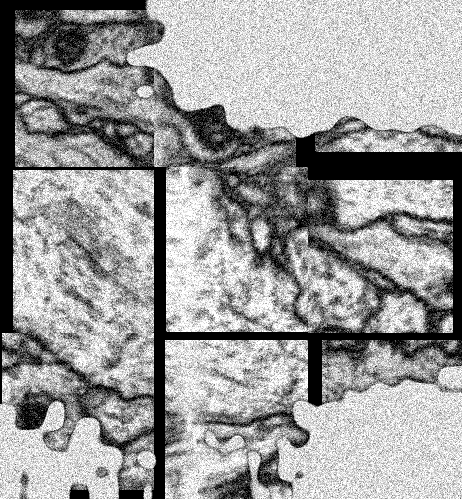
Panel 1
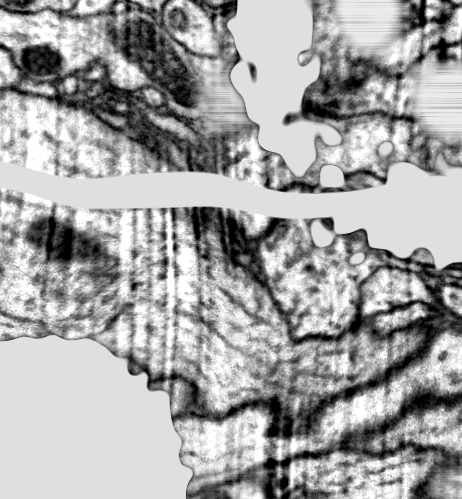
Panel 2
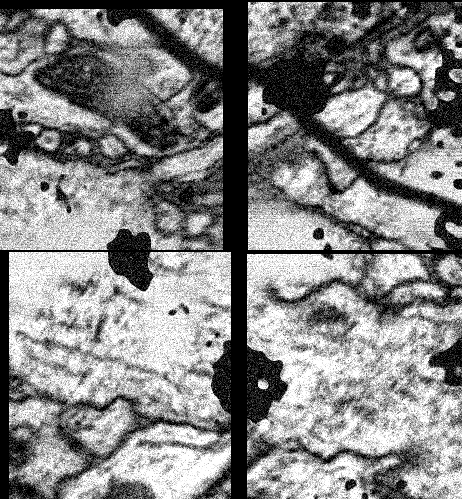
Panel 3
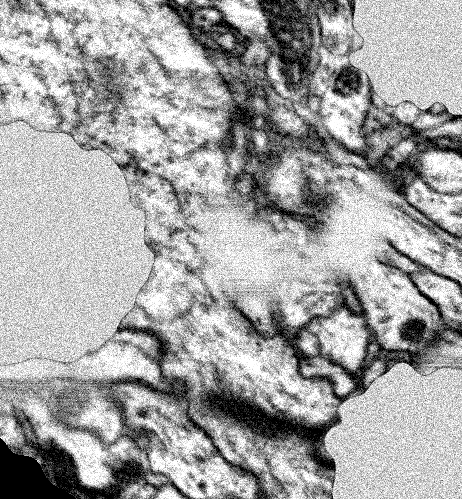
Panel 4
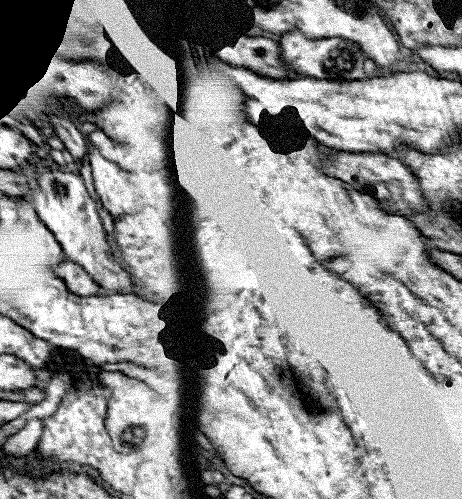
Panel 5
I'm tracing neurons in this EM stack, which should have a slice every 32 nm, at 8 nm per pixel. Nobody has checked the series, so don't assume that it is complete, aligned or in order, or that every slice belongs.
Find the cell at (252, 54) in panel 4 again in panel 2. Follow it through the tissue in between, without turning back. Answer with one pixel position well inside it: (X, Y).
(152, 97)

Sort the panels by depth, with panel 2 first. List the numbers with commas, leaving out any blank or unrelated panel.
2, 5, 4, 1, 3

